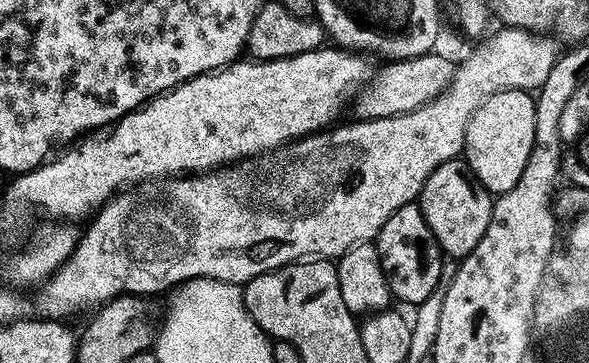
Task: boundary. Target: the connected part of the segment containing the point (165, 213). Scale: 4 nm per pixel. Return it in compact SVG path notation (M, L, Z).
M500 27L500 30L493 37L487 37L483 38L483 41L485 40L484 45L478 46L476 53L470 54L461 65L459 62L455 66L452 82L434 100L414 111L403 113L397 117L383 117L373 121L356 119L353 120L353 125L337 124L327 131L310 133L306 137L298 137L295 141L277 145L276 148L269 149L267 153L258 153L255 157L245 157L242 161L233 161L231 165L221 165L218 169L210 169L195 175L173 175L167 179L141 181L139 185L133 185L117 193L105 205L100 206L95 216L87 222L87 224L89 223L88 230L79 234L74 252L64 260L64 264L47 281L43 282L42 288L39 290L39 292L41 291L40 309L44 312L41 314L52 319L64 319L67 318L66 315L71 309L84 309L87 305L98 307L106 301L111 301L113 297L121 295L153 295L152 293L164 292L167 294L173 287L179 287L184 282L193 281L199 277L209 277L215 281L225 281L231 285L243 287L248 284L248 281L254 280L256 276L274 269L280 269L284 265L291 265L292 262L313 258L338 259L347 249L361 245L363 241L375 242L376 236L380 234L380 228L386 223L386 219L390 219L390 215L394 215L394 211L398 211L403 205L413 204L419 198L429 175L442 163L455 161L463 154L466 127L470 123L474 111L478 111L478 107L482 107L482 103L486 103L486 99L490 99L490 95L507 89L539 91L542 83L546 83L546 75L550 75L558 56L558 48L556 49L555 45L557 42L551 36L531 29Z

